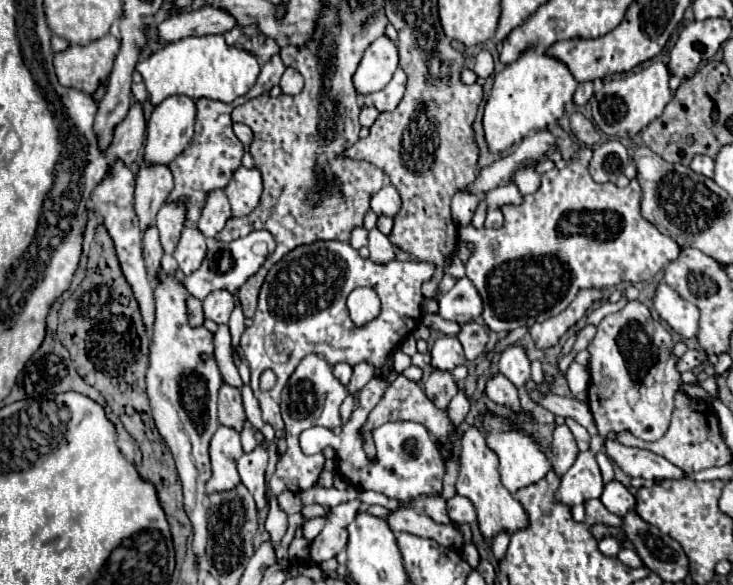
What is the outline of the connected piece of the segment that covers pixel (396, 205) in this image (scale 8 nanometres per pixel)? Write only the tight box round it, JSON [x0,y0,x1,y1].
[372,185,400,217]

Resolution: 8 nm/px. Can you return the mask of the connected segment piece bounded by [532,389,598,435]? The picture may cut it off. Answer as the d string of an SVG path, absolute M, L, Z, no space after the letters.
M538 389L532 391L532 399L542 403L542 407L546 407L548 411L552 411L554 415L560 415L560 417L570 417L574 421L578 421L590 435L596 435L598 429L596 429L596 423L594 423L594 417L592 417L592 411L586 403L574 399L574 397L558 397L554 393L548 393L548 395L540 395Z

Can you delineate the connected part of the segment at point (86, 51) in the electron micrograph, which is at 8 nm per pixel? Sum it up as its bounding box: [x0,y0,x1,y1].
[54,33,118,95]

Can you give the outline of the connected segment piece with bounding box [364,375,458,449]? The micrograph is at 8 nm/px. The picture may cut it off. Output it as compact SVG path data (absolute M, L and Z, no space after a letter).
M398 375L398 379L388 385L386 395L384 395L382 401L372 409L372 413L370 413L370 417L368 417L368 423L366 423L366 427L364 427L364 431L366 431L364 435L368 437L368 435L370 435L368 431L372 431L374 427L384 425L386 421L400 421L400 419L402 419L402 421L422 423L430 433L434 433L436 441L446 441L446 439L450 439L450 447L452 447L452 449L456 447L458 435L454 435L454 427L450 427L448 415L446 415L442 409L434 407L434 403L430 403L430 399L424 395L422 387L420 387L418 383L406 379L404 375Z

